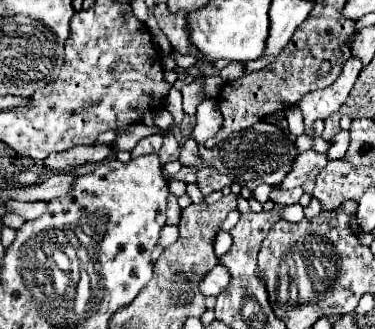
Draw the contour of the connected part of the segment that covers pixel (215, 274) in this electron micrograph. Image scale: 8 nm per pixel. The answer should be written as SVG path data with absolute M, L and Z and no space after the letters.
M218 263L218 265L204 277L204 281L202 281L202 285L200 285L200 291L202 291L204 295L220 295L222 289L226 289L228 285L230 285L230 275L226 273L224 265Z

